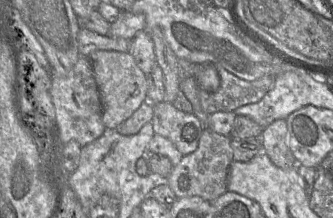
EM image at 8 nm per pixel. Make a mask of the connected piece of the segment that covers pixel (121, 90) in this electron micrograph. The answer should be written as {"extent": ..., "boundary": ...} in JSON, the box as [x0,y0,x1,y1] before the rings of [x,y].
{"extent":[87,50,148,129],"boundary":[[[97,50],[87,57],[92,62],[93,74],[98,87],[102,122],[106,128],[116,129],[145,101],[148,89],[147,76],[136,65],[129,52]]]}

